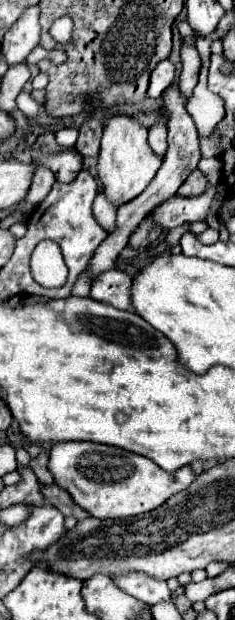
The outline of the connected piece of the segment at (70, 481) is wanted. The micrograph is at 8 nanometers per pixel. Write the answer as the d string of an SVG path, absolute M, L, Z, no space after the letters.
M56 442L50 450L48 468L54 480L70 492L80 508L102 520L150 512L162 506L172 494L186 490L198 478L192 466L178 468L170 474L144 456L94 442Z

